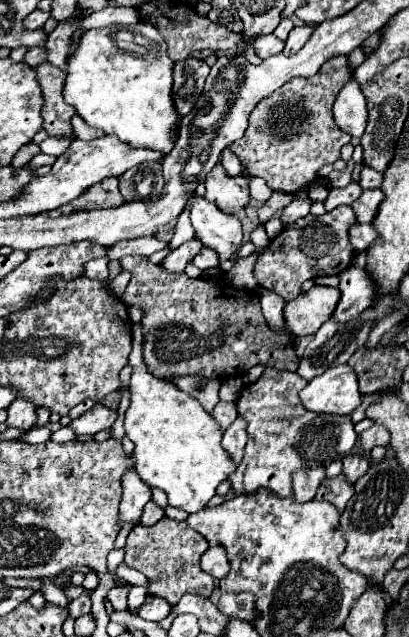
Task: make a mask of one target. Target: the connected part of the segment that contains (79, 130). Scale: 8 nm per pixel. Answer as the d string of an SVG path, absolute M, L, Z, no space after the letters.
M72 115L70 125L72 125L72 133L74 133L76 139L96 139L96 137L104 135L104 131L86 125L84 119L80 119L80 115Z

